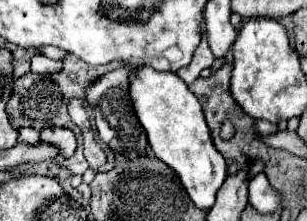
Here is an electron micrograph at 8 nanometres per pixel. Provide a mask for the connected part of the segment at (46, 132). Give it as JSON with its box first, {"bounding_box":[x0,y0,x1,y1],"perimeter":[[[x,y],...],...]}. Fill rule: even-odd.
{"bounding_box":[40,129,76,161],"perimeter":[[[42,129],[40,141],[44,141],[46,145],[56,145],[56,149],[60,149],[58,161],[70,159],[76,151],[76,137],[70,129]]]}

